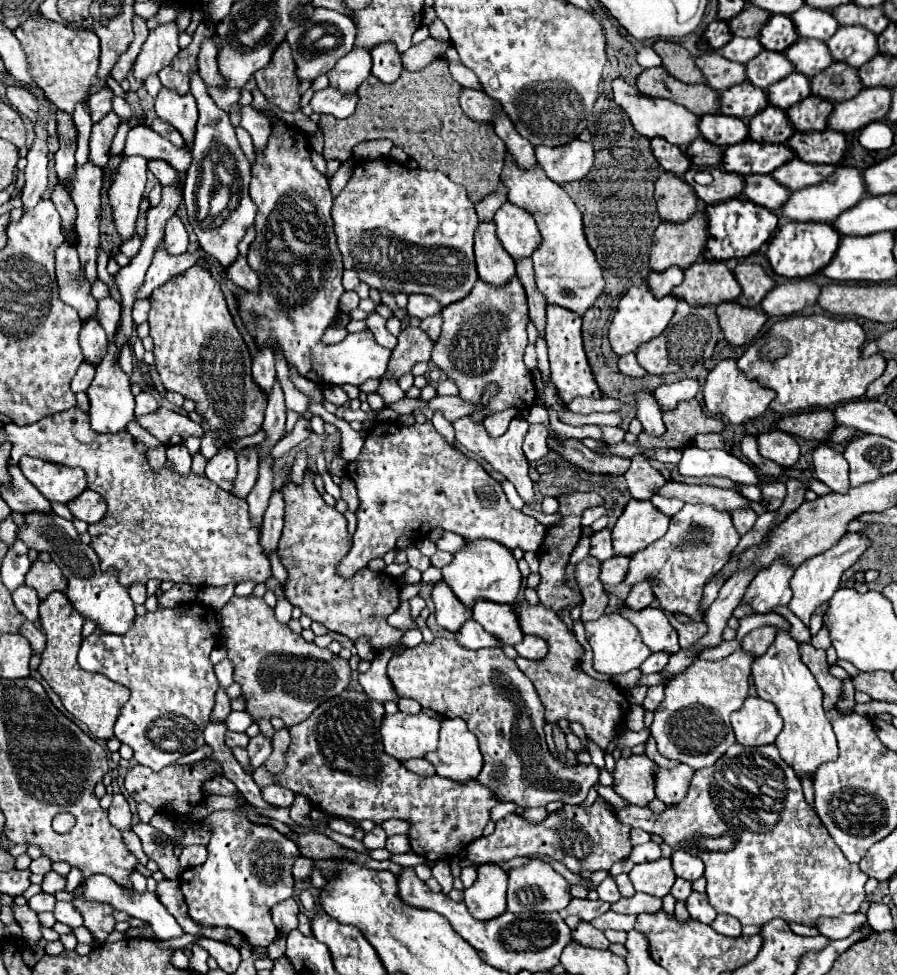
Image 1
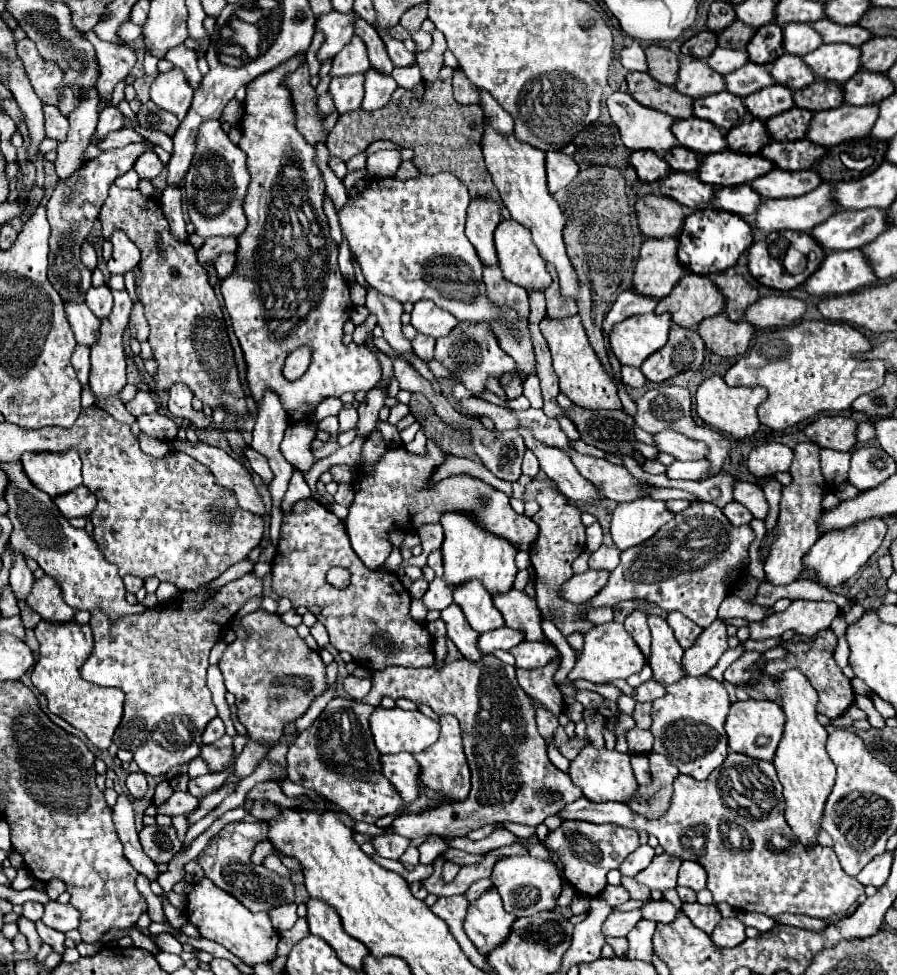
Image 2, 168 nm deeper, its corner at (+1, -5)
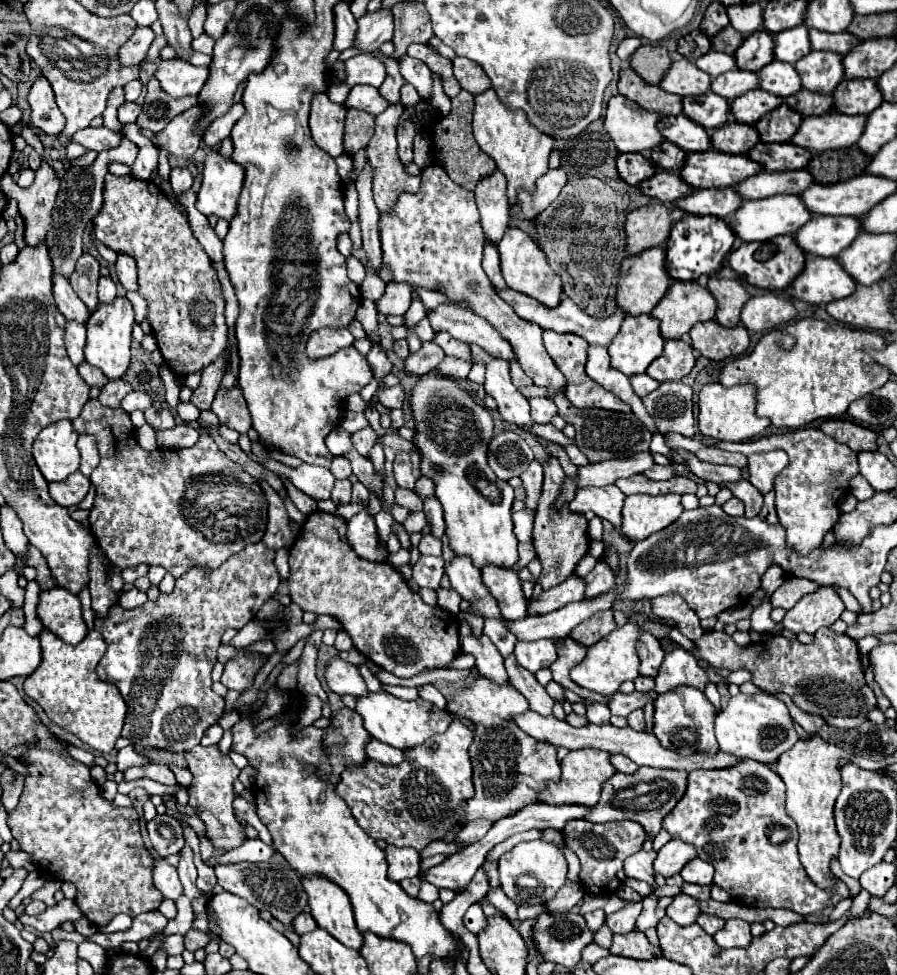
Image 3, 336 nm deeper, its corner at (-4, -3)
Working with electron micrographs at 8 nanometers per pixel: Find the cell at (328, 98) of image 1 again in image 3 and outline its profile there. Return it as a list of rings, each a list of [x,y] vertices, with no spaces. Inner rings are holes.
[[[358,54],[346,62],[346,78],[344,82],[354,88],[356,84],[380,86],[384,82],[384,66],[372,58],[372,54]]]

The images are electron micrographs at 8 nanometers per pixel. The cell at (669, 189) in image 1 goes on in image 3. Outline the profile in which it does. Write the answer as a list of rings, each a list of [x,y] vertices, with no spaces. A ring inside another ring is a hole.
[[[652,204],[636,208],[626,218],[626,246],[628,254],[640,254],[646,248],[662,246],[668,242],[672,230],[670,208],[664,204]]]

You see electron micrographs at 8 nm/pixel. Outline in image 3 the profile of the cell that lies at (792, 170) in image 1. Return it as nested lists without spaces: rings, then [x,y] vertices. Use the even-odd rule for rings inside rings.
[[[762,170],[760,174],[746,178],[736,190],[740,190],[740,196],[744,200],[754,200],[754,198],[768,198],[776,194],[802,194],[806,188],[814,184],[812,174],[804,170],[796,172],[768,172]]]

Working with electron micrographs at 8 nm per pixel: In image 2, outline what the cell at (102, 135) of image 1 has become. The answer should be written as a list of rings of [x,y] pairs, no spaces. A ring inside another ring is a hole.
[[[107,106],[101,114],[99,114],[99,124],[97,124],[97,134],[99,134],[99,140],[105,138],[109,132],[113,130],[121,130],[125,124],[123,124],[125,116],[115,108],[115,106]]]

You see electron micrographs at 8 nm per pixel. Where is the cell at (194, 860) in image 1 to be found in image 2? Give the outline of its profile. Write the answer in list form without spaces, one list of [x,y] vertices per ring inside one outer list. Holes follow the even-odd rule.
[[[247,816],[241,822],[227,824],[199,854],[199,864],[203,866],[205,876],[217,888],[225,888],[225,892],[241,900],[251,912],[273,910],[277,906],[295,902],[295,886],[289,878],[283,878],[277,872],[267,870],[265,866],[257,866],[249,860],[255,844],[261,840],[267,840],[267,824],[261,820],[253,820],[253,816]]]

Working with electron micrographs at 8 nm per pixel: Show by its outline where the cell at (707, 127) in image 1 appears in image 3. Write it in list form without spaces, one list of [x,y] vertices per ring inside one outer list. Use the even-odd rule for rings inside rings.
[[[684,114],[678,116],[664,116],[660,122],[660,132],[666,140],[678,144],[688,152],[706,152],[712,148],[710,134],[704,126],[692,122]]]

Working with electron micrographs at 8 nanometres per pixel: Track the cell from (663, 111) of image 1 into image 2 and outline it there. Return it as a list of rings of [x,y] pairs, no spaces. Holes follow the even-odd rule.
[[[613,92],[607,98],[607,108],[609,108],[609,114],[611,114],[613,124],[619,128],[621,142],[631,152],[637,152],[637,150],[653,150],[655,154],[661,156],[663,152],[667,152],[667,150],[671,150],[671,148],[677,146],[677,140],[671,134],[671,124],[673,124],[675,118],[665,116],[659,110],[651,110],[651,108],[641,106],[637,100],[633,100],[631,94],[627,94],[627,92]]]

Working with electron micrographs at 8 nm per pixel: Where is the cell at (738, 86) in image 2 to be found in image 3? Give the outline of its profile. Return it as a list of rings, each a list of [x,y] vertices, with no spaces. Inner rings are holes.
[[[732,70],[728,74],[720,74],[712,80],[712,92],[728,98],[728,100],[734,100],[742,94],[746,94],[748,90],[754,90],[756,86],[760,86],[760,78],[756,72],[750,72],[750,70]]]

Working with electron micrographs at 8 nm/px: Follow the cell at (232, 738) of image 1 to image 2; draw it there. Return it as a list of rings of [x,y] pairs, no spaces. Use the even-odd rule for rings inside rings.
[[[223,736],[219,742],[213,744],[203,744],[203,752],[199,754],[199,758],[205,760],[205,764],[209,766],[211,772],[223,772],[225,768],[229,768],[233,764],[233,742],[231,736]]]

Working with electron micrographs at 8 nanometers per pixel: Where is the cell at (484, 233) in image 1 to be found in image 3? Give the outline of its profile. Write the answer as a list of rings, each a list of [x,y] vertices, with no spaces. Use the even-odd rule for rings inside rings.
[[[496,170],[492,176],[478,182],[476,204],[480,210],[480,224],[484,238],[490,244],[498,244],[504,230],[510,226],[510,202],[506,196],[506,178]]]

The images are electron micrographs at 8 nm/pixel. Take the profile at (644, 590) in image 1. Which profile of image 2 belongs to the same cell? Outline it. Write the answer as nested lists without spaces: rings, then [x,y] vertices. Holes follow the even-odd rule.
[[[635,610],[625,618],[625,630],[633,636],[635,644],[641,648],[643,656],[649,660],[651,656],[651,634],[647,626],[647,614],[641,610]]]

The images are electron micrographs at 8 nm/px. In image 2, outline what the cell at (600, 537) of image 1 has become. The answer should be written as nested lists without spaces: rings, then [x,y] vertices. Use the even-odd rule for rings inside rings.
[[[601,546],[589,558],[589,568],[593,570],[615,570],[617,564],[619,564],[619,550],[609,546]]]

